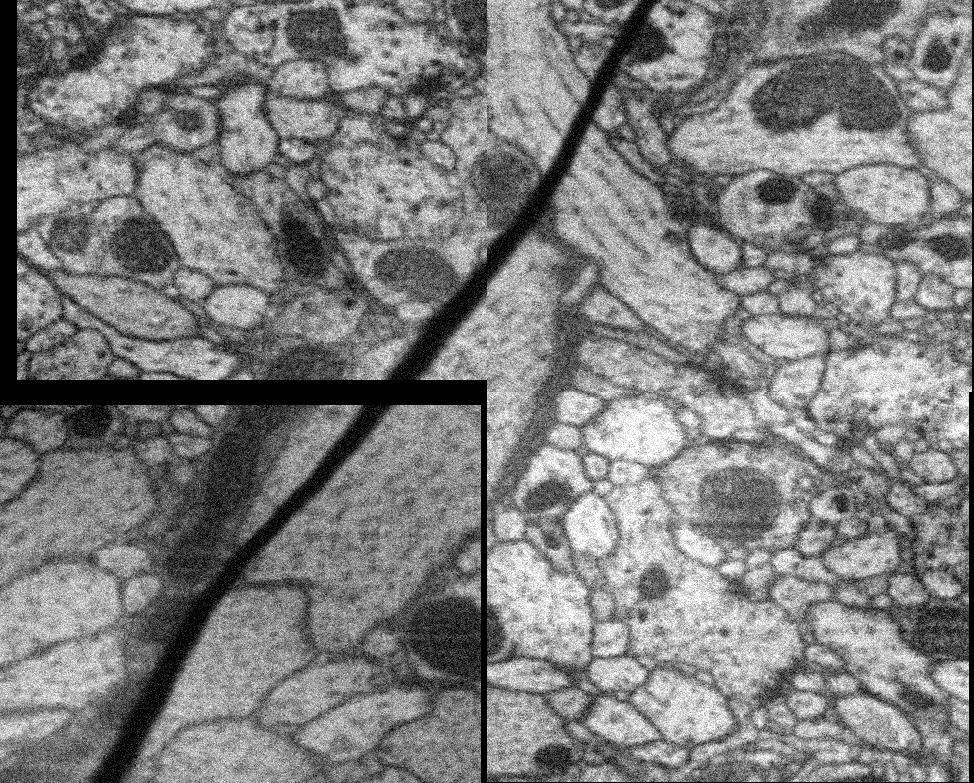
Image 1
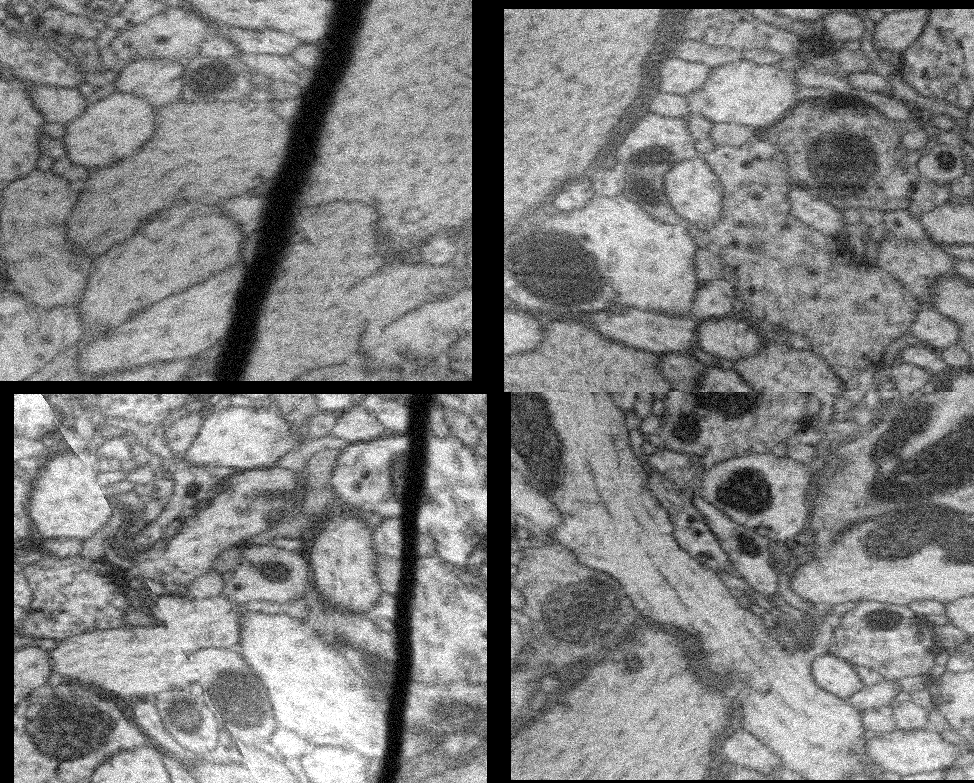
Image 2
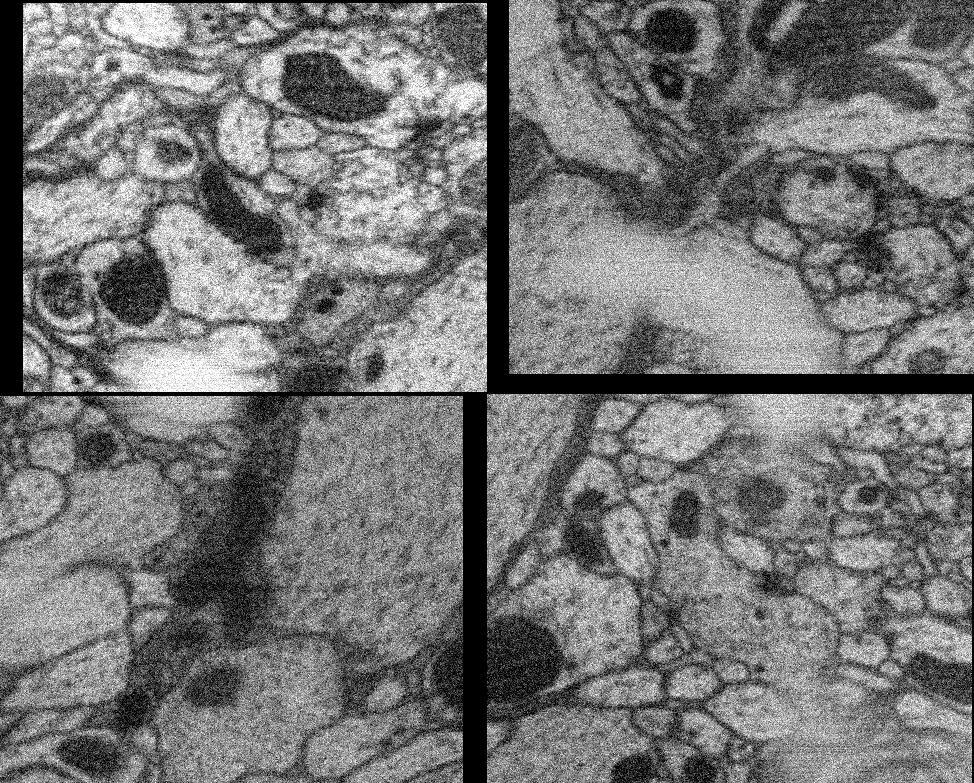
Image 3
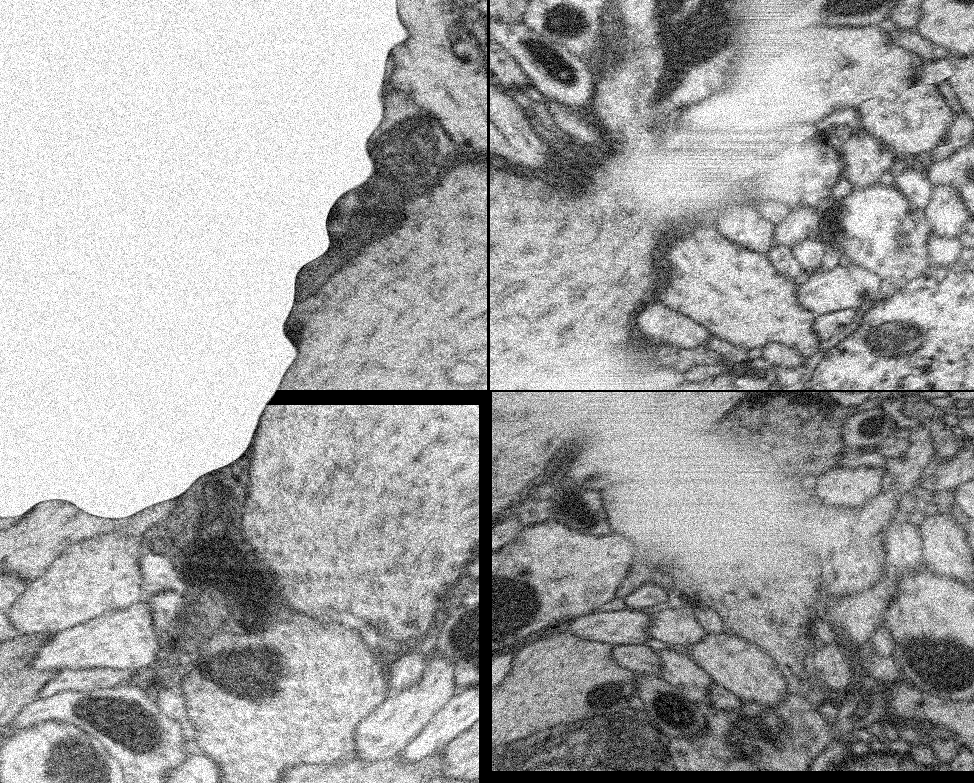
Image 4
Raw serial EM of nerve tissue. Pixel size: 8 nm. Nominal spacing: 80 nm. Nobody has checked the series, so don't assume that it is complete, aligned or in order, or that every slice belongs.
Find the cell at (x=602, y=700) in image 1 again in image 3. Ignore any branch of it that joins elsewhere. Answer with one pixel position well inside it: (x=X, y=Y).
(x=697, y=726)

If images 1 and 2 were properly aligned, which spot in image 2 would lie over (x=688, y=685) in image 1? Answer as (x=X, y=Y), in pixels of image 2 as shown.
(x=790, y=354)

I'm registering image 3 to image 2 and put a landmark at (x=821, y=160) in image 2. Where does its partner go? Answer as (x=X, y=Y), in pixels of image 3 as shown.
(x=737, y=497)

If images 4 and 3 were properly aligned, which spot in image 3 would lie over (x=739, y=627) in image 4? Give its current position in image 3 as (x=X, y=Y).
(x=760, y=674)

